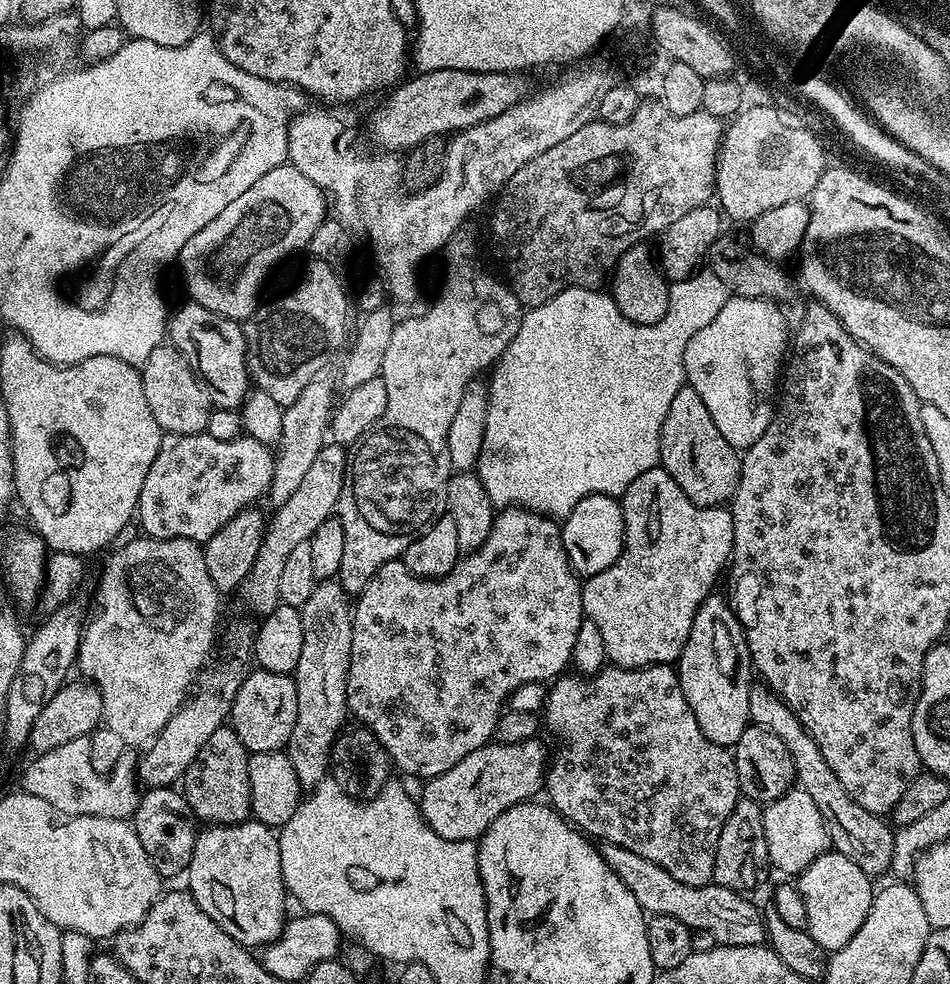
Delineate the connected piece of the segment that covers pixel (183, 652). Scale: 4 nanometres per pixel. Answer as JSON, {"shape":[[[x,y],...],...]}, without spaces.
{"shape":[[[166,538],[165,540],[139,539],[122,545],[104,564],[104,573],[101,574],[100,585],[96,588],[96,604],[100,609],[93,616],[90,616],[90,619],[84,625],[84,633],[80,635],[78,668],[81,668],[85,672],[83,675],[91,683],[95,684],[96,689],[102,694],[102,710],[104,711],[103,727],[105,729],[108,727],[118,739],[125,740],[128,744],[140,744],[139,746],[144,746],[159,734],[162,726],[166,726],[166,722],[170,722],[172,715],[184,703],[186,693],[193,687],[197,677],[201,675],[200,667],[203,666],[204,655],[208,652],[208,639],[211,638],[212,627],[215,626],[216,619],[220,616],[222,593],[214,586],[214,581],[211,580],[209,572],[206,571],[204,550],[197,541],[187,540],[186,538]]]}

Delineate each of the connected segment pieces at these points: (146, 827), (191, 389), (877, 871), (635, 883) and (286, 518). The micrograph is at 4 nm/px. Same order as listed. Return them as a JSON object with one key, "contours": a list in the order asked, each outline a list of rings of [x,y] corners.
{"contours":[[[[175,787],[148,788],[136,806],[134,827],[138,834],[138,842],[142,842],[142,850],[146,850],[154,870],[158,870],[160,877],[176,876],[179,872],[181,875],[187,869],[194,854],[198,824],[190,806]]],[[[165,342],[150,350],[150,358],[142,366],[142,390],[146,390],[146,406],[150,406],[150,414],[154,414],[154,422],[158,422],[161,433],[169,436],[185,436],[205,431],[210,422],[213,405],[209,404],[208,396],[200,385],[200,377],[196,375],[193,365],[179,352],[177,345]]],[[[754,686],[750,690],[748,719],[753,725],[765,728],[767,732],[782,738],[796,771],[795,783],[800,790],[810,794],[811,801],[818,806],[818,811],[825,820],[831,847],[850,858],[850,862],[854,862],[854,866],[858,866],[858,870],[862,870],[869,878],[887,873],[891,866],[891,855],[894,853],[894,832],[889,821],[883,815],[866,810],[866,806],[858,806],[858,802],[854,802],[854,798],[846,794],[846,786],[838,782],[834,770],[830,770],[830,762],[822,758],[818,742],[814,742],[812,735],[804,729],[796,712],[790,710],[784,699],[777,696],[771,688]]],[[[601,843],[598,849],[610,866],[610,870],[614,870],[618,878],[622,878],[626,890],[630,890],[630,894],[638,898],[638,906],[644,909],[645,913],[678,918],[678,922],[691,929],[710,930],[710,934],[714,934],[717,945],[720,946],[750,946],[765,943],[764,916],[748,901],[751,899],[747,895],[723,888],[721,884],[715,882],[704,884],[701,888],[686,886],[678,882],[678,878],[666,874],[662,866],[617,844]]],[[[335,442],[325,443],[324,448],[318,451],[318,458],[311,463],[310,470],[303,476],[303,481],[299,483],[298,490],[294,490],[294,494],[290,494],[290,498],[286,498],[286,502],[282,502],[276,509],[276,513],[270,516],[264,529],[264,537],[262,544],[258,550],[258,558],[254,562],[249,574],[245,577],[243,584],[240,585],[239,595],[244,595],[244,600],[259,614],[267,614],[275,610],[276,605],[280,603],[280,595],[278,594],[278,578],[282,578],[282,565],[285,564],[286,558],[295,550],[301,547],[314,534],[314,530],[318,530],[318,526],[322,526],[322,522],[333,519],[336,511],[336,503],[344,489],[344,475],[348,469],[348,452],[345,445]]]]}

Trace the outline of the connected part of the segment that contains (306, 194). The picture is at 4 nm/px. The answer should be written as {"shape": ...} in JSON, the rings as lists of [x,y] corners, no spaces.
{"shape":[[[281,162],[270,174],[262,174],[250,190],[245,190],[239,198],[234,198],[218,218],[214,218],[186,246],[182,246],[178,257],[180,272],[184,275],[184,284],[188,287],[191,303],[206,306],[219,316],[225,316],[237,322],[243,322],[260,307],[264,292],[264,283],[268,275],[283,262],[287,256],[292,256],[296,251],[307,249],[310,237],[314,230],[322,226],[326,219],[326,193],[319,188],[302,170],[298,170],[291,162]]]}

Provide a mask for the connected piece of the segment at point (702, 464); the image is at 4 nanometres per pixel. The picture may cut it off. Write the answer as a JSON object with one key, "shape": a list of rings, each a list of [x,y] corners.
{"shape":[[[685,386],[674,394],[674,402],[670,402],[670,410],[666,410],[666,422],[662,422],[662,434],[660,435],[660,463],[659,467],[666,469],[670,478],[682,486],[682,494],[690,498],[703,508],[718,508],[727,505],[736,492],[736,487],[740,481],[741,457],[737,449],[722,438],[718,426],[714,426],[714,418],[710,418],[710,410],[706,410],[706,405],[702,402],[702,397],[698,395],[698,390]]]}

